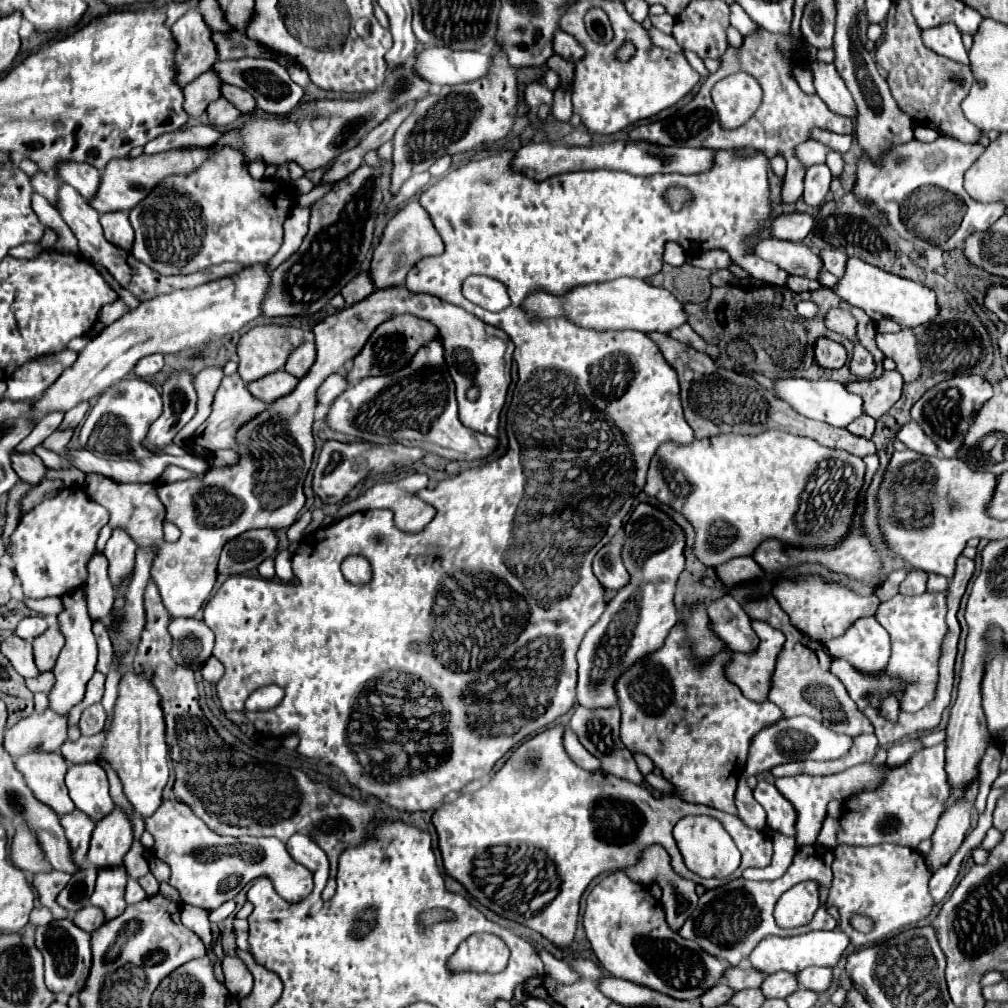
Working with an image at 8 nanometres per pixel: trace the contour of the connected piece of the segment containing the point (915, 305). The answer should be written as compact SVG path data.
M856 257L848 259L846 273L840 279L840 283L834 287L834 291L850 305L864 309L872 321L880 321L880 319L888 317L888 319L894 319L896 323L900 323L902 327L916 327L916 325L934 321L936 313L940 313L936 293L932 289L924 287L922 283L886 273L886 271L882 271L862 259L856 259Z

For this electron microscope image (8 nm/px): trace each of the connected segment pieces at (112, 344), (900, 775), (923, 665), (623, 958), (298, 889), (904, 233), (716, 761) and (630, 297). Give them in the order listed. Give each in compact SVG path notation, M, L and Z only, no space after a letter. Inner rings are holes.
M254 265L242 273L228 275L194 289L174 291L168 295L142 301L140 307L128 311L124 317L104 327L90 343L78 353L78 359L68 367L34 403L30 419L38 423L42 417L54 411L70 411L82 401L98 397L104 389L124 379L134 365L152 353L178 353L182 349L196 349L212 341L214 337L224 337L228 333L240 331L248 321L260 315L266 289L270 285L270 275L264 265Z
M938 743L924 751L912 755L912 759L900 767L892 767L886 775L886 783L876 791L860 793L846 801L850 813L844 811L842 831L838 833L838 843L846 845L880 845L896 843L916 849L920 841L930 839L940 815L944 813L944 803L950 797L950 783L944 769L946 743Z
M924 593L918 597L896 595L890 601L880 603L876 611L878 623L890 633L892 657L888 663L888 675L902 683L901 708L905 712L917 712L926 701L934 701L938 685L938 659L942 641L948 633L946 625L946 593Z
M624 871L610 873L590 891L584 911L584 929L604 971L676 999L700 997L700 993L706 993L712 985L716 985L724 977L724 969L728 969L728 965L724 965L720 959L704 953L700 945L696 945L694 941L684 941L676 931L672 931L664 919L662 905L652 897L650 889L632 881Z
M164 801L158 811L146 819L146 829L156 839L154 855L172 869L168 883L180 893L186 905L213 911L234 899L246 883L258 877L268 877L286 901L302 901L312 891L312 873L290 857L284 843L274 837L222 837L208 829L206 823L180 801Z
M938 137L932 143L912 139L904 145L894 145L878 163L874 163L868 153L862 153L858 157L852 193L862 201L870 201L884 213L888 225L902 239L914 243L916 249L928 251L936 245L944 251L962 249L966 237L976 231L986 231L1006 213L1002 203L978 203L962 187L964 173L982 151L984 147L978 143L960 143L950 137Z
M678 621L672 627L668 639L664 641L664 647L636 661L636 665L630 665L620 675L620 681L616 681L618 707L622 711L620 737L632 753L640 751L648 755L654 765L662 769L662 777L674 785L674 791L680 799L688 803L702 803L736 815L734 793L746 765L750 743L754 735L760 733L760 729L784 719L784 713L778 709L778 705L772 705L770 701L750 701L742 695L738 685L728 681L724 671L728 661L732 661L732 651L728 647L724 647L712 659L700 661L694 655L690 643L692 641L686 633L686 623Z
M628 277L598 285L576 287L564 297L554 297L550 293L534 293L524 301L524 309L536 319L568 315L572 323L598 331L636 329L644 333L652 331L670 333L672 329L678 329L688 321L684 305L670 291L662 287L652 287L642 279L628 279Z

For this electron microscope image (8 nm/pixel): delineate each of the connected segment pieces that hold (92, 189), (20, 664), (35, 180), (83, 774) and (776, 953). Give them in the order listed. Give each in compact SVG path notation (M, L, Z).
M64 163L58 171L60 179L72 185L86 201L92 201L100 187L100 171L86 163Z
M10 635L2 643L2 653L10 659L14 669L22 677L36 677L36 675L40 675L40 671L38 671L38 667L34 663L34 655L32 655L32 643L20 639L18 635Z
M36 173L32 179L30 179L30 183L32 183L32 189L36 191L36 193L40 193L42 197L46 197L52 205L56 203L56 193L58 193L58 185L60 185L60 181L52 175L52 173Z
M94 761L70 765L66 773L66 785L74 805L88 813L94 821L102 819L114 809L114 801L108 793L106 771Z
M810 931L810 933L798 935L798 937L766 937L752 951L750 965L764 975L770 975L776 971L798 973L812 965L834 967L840 961L840 957L844 955L844 951L848 949L848 945L850 945L850 937L842 931Z

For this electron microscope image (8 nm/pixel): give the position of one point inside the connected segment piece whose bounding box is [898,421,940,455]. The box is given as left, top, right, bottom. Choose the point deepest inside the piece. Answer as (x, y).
(915, 439)

